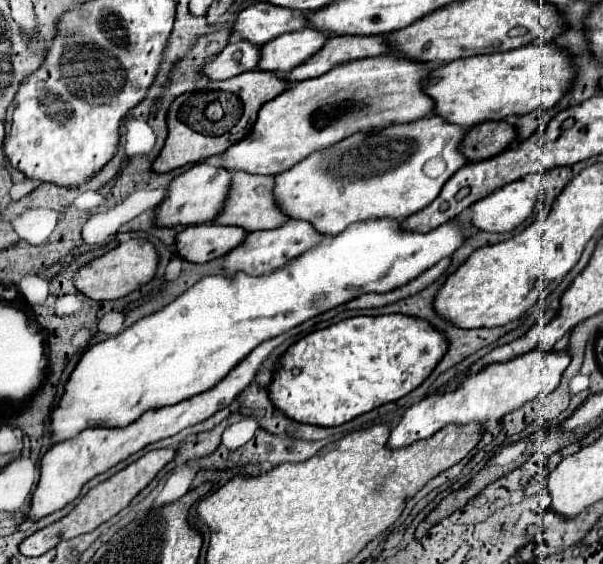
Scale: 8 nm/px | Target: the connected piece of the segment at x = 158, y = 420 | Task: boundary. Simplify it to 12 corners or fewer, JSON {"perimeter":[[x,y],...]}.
{"perimeter":[[309,321],[257,345],[215,387],[123,429],[85,429],[41,459],[29,521],[87,481],[231,401]]}

